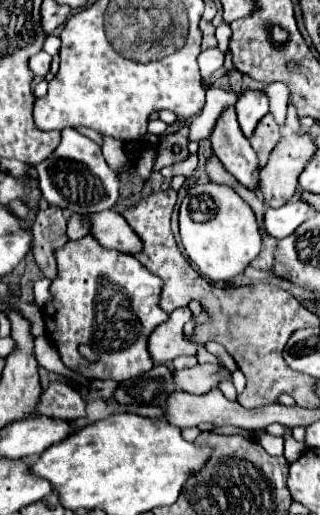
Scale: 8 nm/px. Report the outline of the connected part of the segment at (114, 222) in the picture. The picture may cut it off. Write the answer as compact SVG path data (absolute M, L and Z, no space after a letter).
M102 211L88 215L90 235L96 237L100 245L106 249L116 249L122 253L138 253L140 237L130 229L124 217L116 211Z

